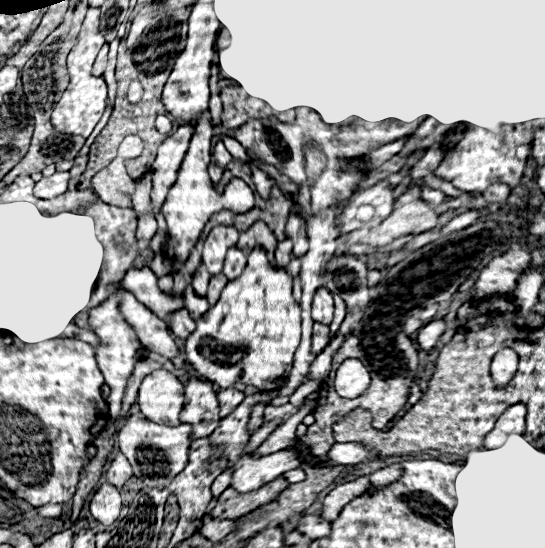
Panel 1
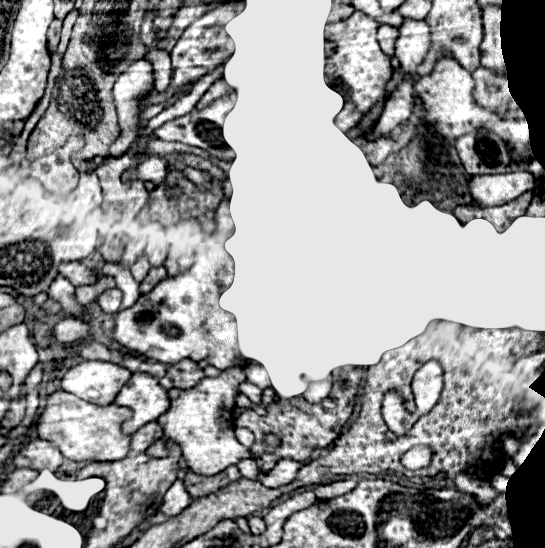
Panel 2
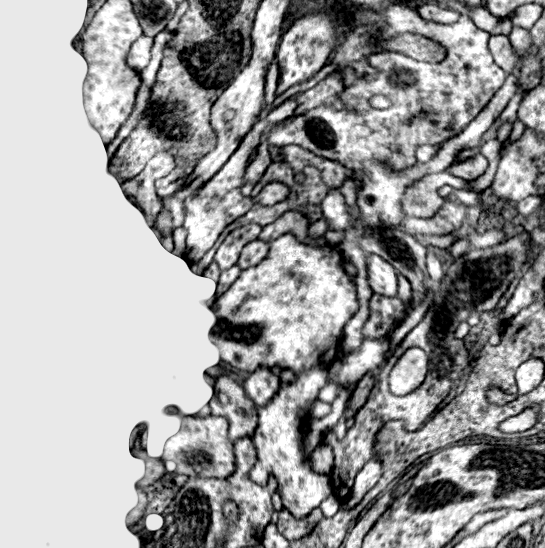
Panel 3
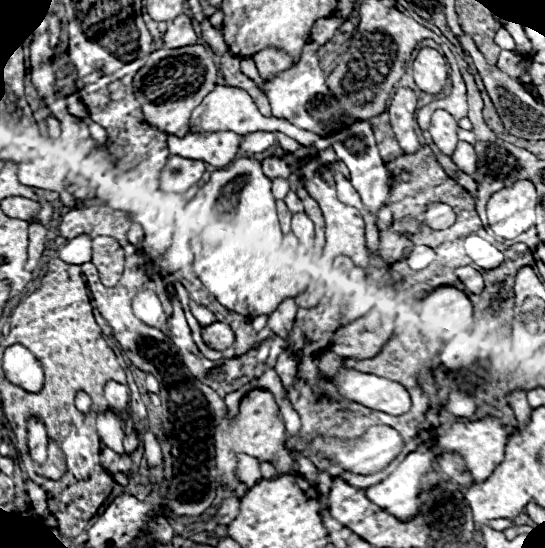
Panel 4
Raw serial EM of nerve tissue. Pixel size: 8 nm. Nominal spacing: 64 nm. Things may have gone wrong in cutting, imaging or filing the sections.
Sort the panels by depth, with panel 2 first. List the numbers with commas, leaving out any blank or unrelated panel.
2, 3, 1, 4

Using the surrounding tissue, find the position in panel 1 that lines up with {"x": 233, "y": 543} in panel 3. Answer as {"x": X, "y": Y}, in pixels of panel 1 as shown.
{"x": 173, "y": 540}

